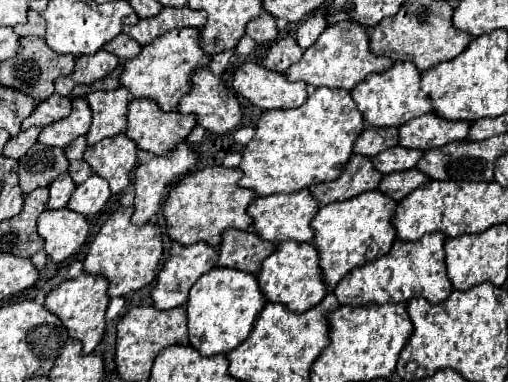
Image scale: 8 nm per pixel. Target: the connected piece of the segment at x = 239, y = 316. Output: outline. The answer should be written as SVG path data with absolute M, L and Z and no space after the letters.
M214 267L206 275L202 275L190 289L190 297L186 303L190 345L196 347L204 357L234 351L254 329L254 323L264 305L266 297L262 295L256 275Z

